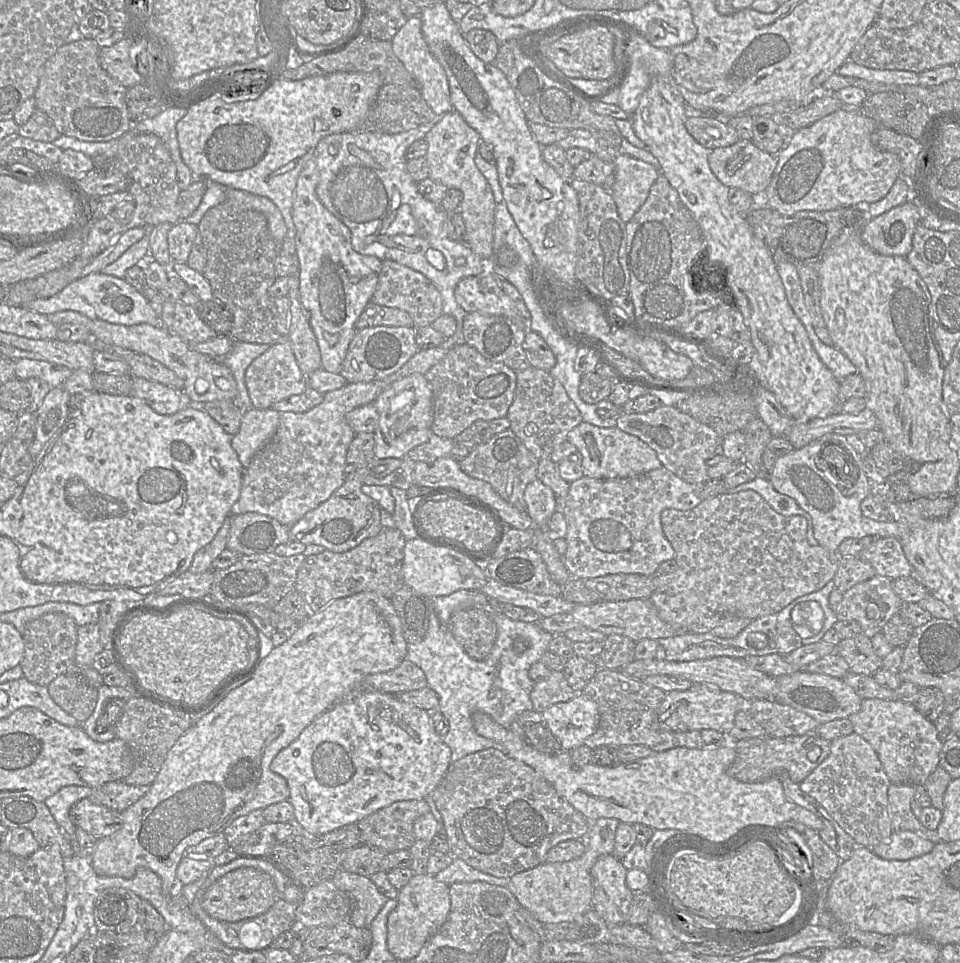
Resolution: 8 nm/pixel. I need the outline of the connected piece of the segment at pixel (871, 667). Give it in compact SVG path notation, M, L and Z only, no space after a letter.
M862 633L841 640L836 653L847 662L851 673L873 676L882 669L883 659L875 653L871 638Z

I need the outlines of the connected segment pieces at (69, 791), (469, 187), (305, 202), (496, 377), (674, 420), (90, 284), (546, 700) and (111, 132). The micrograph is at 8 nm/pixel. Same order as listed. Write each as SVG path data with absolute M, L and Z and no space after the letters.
M70 785L61 788L57 793L44 801L69 842L75 841L77 828L70 819L70 809L76 802L91 797L94 791L90 787Z
M452 110L434 124L424 139L428 144L425 158L429 167L429 178L448 189L454 188L462 192L463 199L457 212L460 212L465 222L467 231L465 244L481 259L491 259L497 203L489 183L475 164L475 155L482 141L480 135L457 111Z
M315 158L303 166L294 191L292 219L296 228L295 247L300 265L301 301L309 314L310 325L314 331L320 349L322 368L328 372L340 373L349 345L355 336L355 324L377 287L382 261L375 256L357 253L351 244L349 228L330 213L319 200L316 186L319 182L319 171Z
M466 343L454 346L425 374L433 394L432 431L455 439L477 420L507 417L515 397L517 371L501 362L485 358Z
M661 405L646 413L621 414L616 427L651 447L662 465L680 479L695 485L704 485L709 480L706 462L716 455L722 438L711 427L675 406Z
M102 272L91 273L76 279L51 297L39 298L29 302L26 308L44 315L72 310L93 320L100 319L127 326L146 323L157 328L165 328L162 317L157 315L141 292L127 283L125 279Z
M553 671L546 679L534 684L530 699L533 710L542 713L551 705L567 702L577 694L568 684L562 671Z
M95 39L64 43L42 68L34 94L36 107L53 120L62 135L82 141L107 142L120 138L132 127L126 104L128 88L101 67L99 50Z

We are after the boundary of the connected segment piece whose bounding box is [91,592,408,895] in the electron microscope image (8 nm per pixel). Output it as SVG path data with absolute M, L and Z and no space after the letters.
M360 592L348 597L339 598L328 604L319 612L313 614L300 624L292 636L282 645L274 647L264 658L252 679L232 688L206 715L190 728L176 741L168 752L160 772L150 785L148 792L136 803L120 813L122 827L113 835L99 839L91 851L92 866L96 874L103 877L122 877L130 879L141 868L156 873L162 882L164 894L174 894L177 890L177 868L186 855L188 848L199 844L204 839L222 833L235 819L257 809L265 809L269 805L289 799L290 791L287 781L270 769L271 762L281 750L294 742L302 731L308 727L319 715L327 711L341 700L347 693L363 685L366 677L375 673L388 672L396 668L405 658L408 643L404 638L400 618L391 602L375 592Z

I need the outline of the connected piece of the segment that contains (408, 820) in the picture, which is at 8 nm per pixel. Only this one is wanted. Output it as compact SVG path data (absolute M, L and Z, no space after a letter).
M425 799L394 802L356 823L362 844L382 848L388 853L410 849L416 841L416 819L430 811Z

